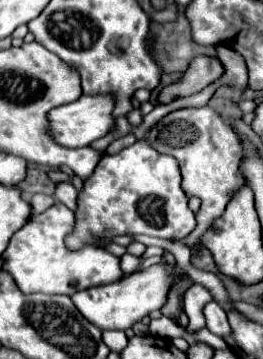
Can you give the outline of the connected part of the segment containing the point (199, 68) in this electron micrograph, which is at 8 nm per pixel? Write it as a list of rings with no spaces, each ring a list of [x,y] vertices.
[[[197,56],[187,72],[173,84],[165,86],[159,96],[157,96],[157,102],[159,104],[169,104],[177,98],[183,98],[183,96],[191,96],[191,94],[197,94],[201,92],[207,84],[211,84],[213,80],[217,80],[219,76],[223,74],[223,68],[221,68],[221,62],[217,58],[205,58],[205,56]]]

